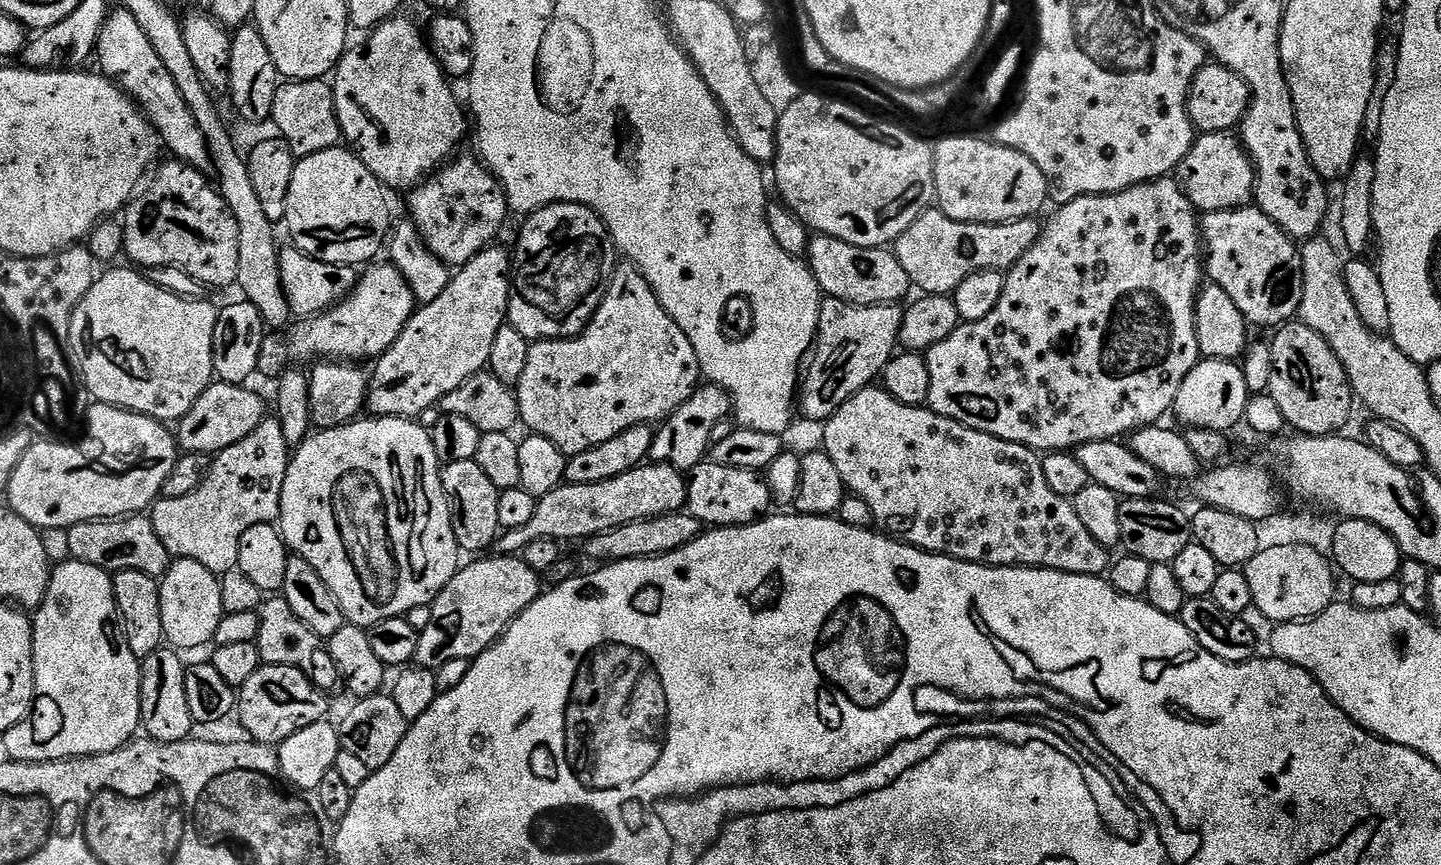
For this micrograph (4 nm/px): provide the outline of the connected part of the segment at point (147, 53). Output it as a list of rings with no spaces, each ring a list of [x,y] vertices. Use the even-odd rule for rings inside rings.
[[[117,7],[109,15],[108,21],[104,23],[104,28],[100,31],[100,40],[96,44],[94,56],[97,61],[100,59],[99,71],[108,79],[117,81],[120,87],[139,104],[140,111],[147,116],[150,123],[155,126],[156,132],[159,133],[163,147],[167,151],[169,148],[172,151],[169,153],[175,159],[181,160],[183,164],[197,168],[198,171],[205,174],[213,171],[214,165],[208,149],[206,134],[198,126],[194,114],[190,114],[190,106],[186,106],[186,98],[182,98],[170,70],[166,70],[166,66],[162,66],[162,58],[158,58],[158,50],[154,50],[154,46],[150,46],[150,38],[146,38],[146,30],[142,30],[142,26],[138,26],[134,14],[130,14],[127,8]]]

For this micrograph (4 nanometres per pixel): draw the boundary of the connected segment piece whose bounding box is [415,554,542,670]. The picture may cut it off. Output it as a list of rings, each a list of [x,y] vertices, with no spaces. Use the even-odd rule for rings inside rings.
[[[488,554],[476,558],[473,564],[465,563],[450,578],[450,582],[432,601],[433,618],[430,626],[420,633],[420,645],[416,651],[415,663],[422,668],[433,670],[442,667],[446,662],[454,662],[454,658],[473,661],[485,650],[492,647],[504,635],[508,625],[518,619],[523,612],[541,595],[541,577],[516,554]]]

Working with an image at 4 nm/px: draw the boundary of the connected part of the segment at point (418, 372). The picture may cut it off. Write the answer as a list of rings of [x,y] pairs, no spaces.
[[[489,246],[483,248],[470,262],[459,265],[460,272],[449,279],[442,294],[428,304],[421,303],[412,313],[410,322],[398,334],[394,346],[375,361],[376,373],[373,371],[368,384],[367,411],[373,417],[403,416],[418,418],[428,408],[439,405],[440,399],[450,390],[458,390],[474,374],[489,367],[488,359],[494,345],[494,338],[500,327],[506,324],[508,315],[508,296],[512,292],[512,256],[504,248]]]

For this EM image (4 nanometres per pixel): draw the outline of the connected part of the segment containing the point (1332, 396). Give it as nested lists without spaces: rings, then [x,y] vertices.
[[[1289,322],[1275,329],[1273,340],[1270,340],[1272,349],[1272,377],[1268,392],[1278,402],[1278,407],[1282,409],[1285,425],[1289,429],[1306,436],[1331,436],[1344,430],[1348,424],[1348,419],[1352,416],[1352,404],[1354,397],[1352,387],[1348,381],[1346,370],[1342,362],[1334,354],[1332,347],[1310,326],[1299,322]]]

